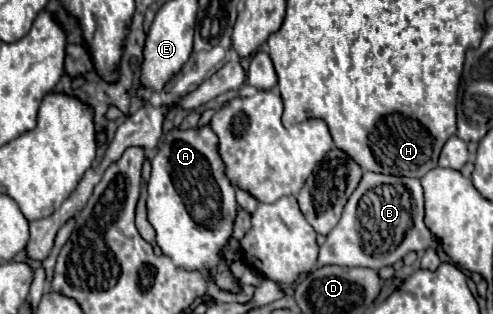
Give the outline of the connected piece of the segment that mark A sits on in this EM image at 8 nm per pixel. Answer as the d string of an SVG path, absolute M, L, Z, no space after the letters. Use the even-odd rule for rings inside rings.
M210 126L200 130L170 130L162 136L158 154L152 160L152 176L148 182L148 222L156 230L156 244L178 268L210 272L212 282L224 290L238 294L240 280L230 272L230 264L222 256L238 214L236 190L224 176L218 156L218 138Z

